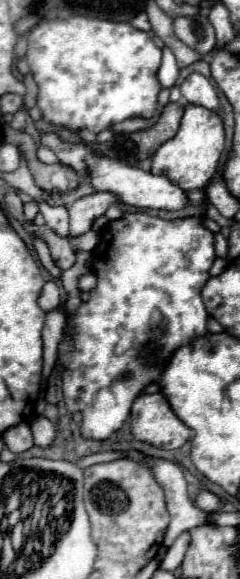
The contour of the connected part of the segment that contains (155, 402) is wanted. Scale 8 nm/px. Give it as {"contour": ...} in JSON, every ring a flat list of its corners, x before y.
{"contour":[[161,393,139,395,131,407,129,421,135,439,161,449,179,449,191,437,191,429,177,419]]}

